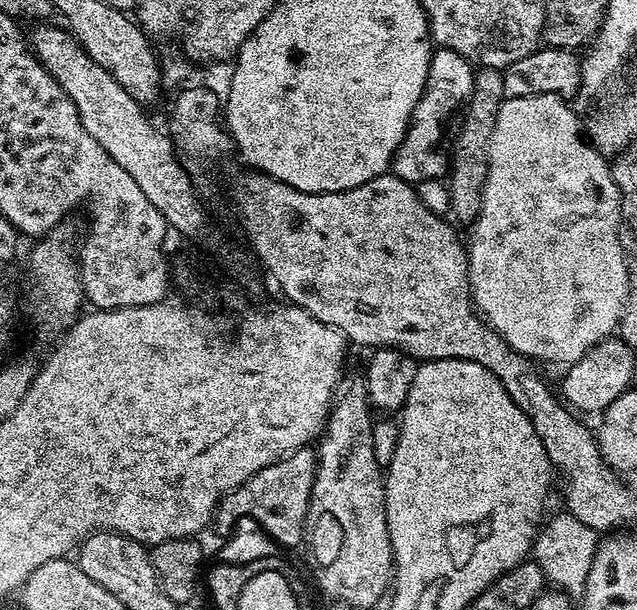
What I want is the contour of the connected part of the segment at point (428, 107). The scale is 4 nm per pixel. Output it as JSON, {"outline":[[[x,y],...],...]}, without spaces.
{"outline":[[[441,47],[433,50],[424,92],[416,108],[412,110],[408,131],[400,142],[396,156],[392,158],[391,174],[413,185],[421,185],[427,179],[443,180],[447,176],[450,159],[445,152],[444,155],[440,152],[440,118],[452,115],[456,110],[457,114],[467,104],[472,96],[475,76],[473,64],[466,57],[454,53],[454,49]]]}

